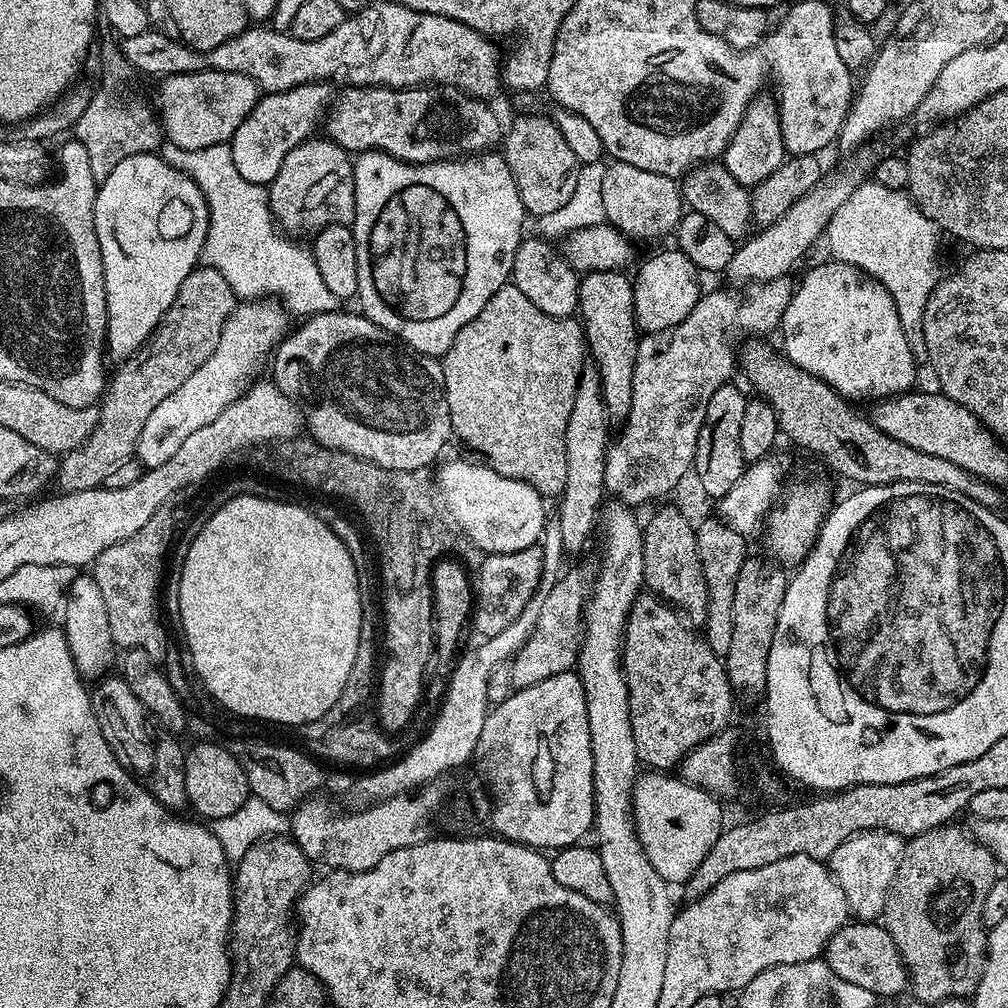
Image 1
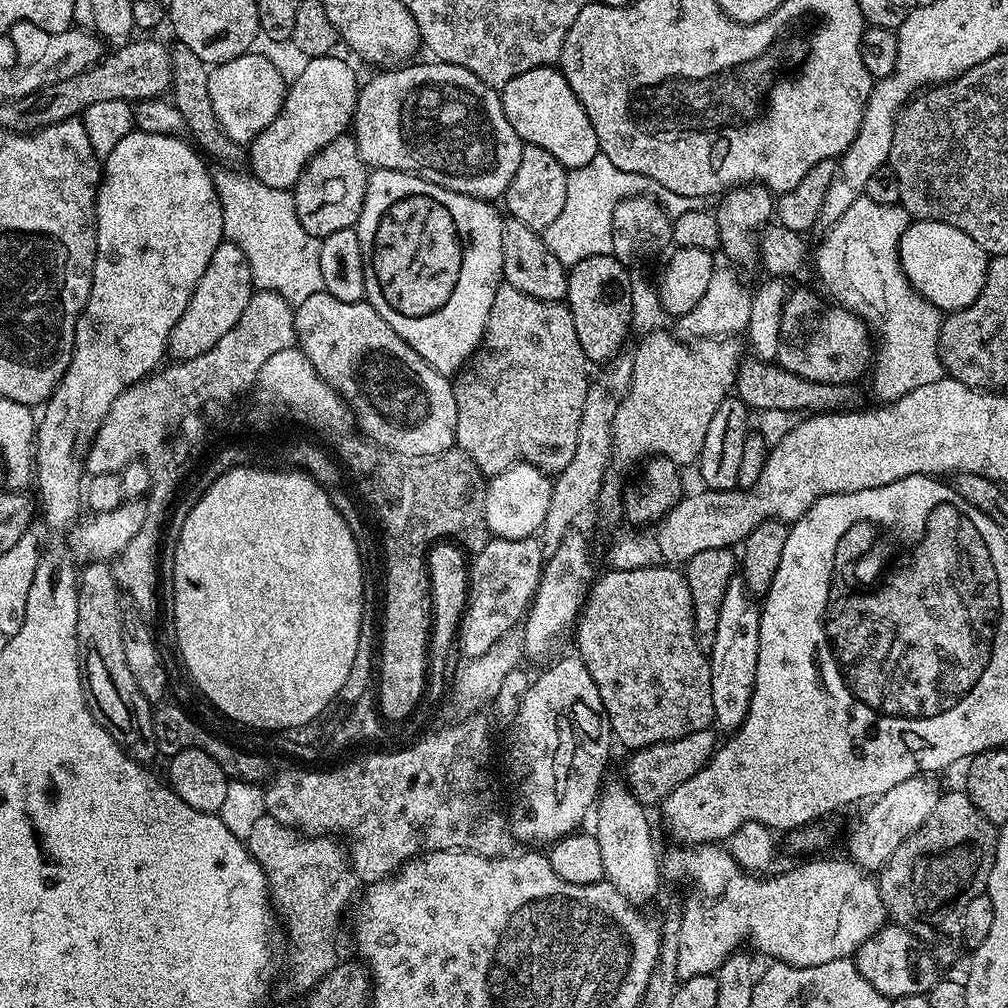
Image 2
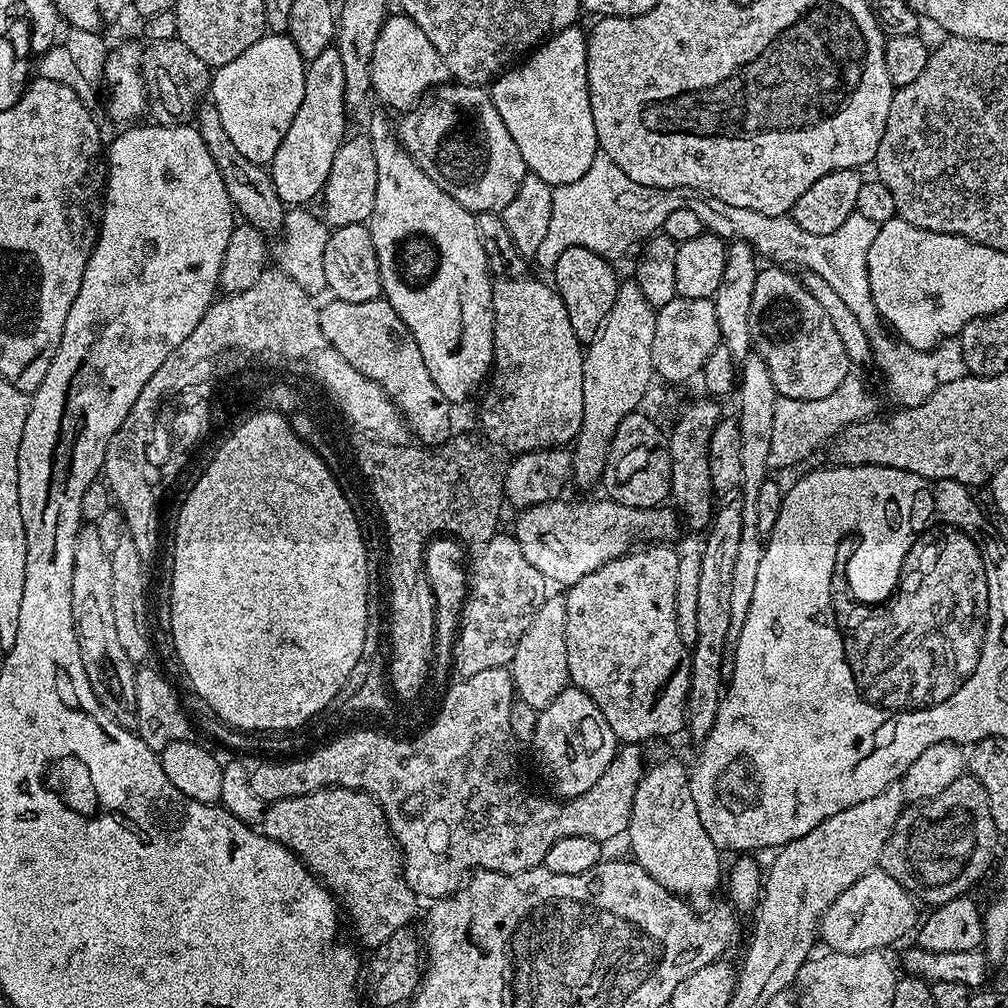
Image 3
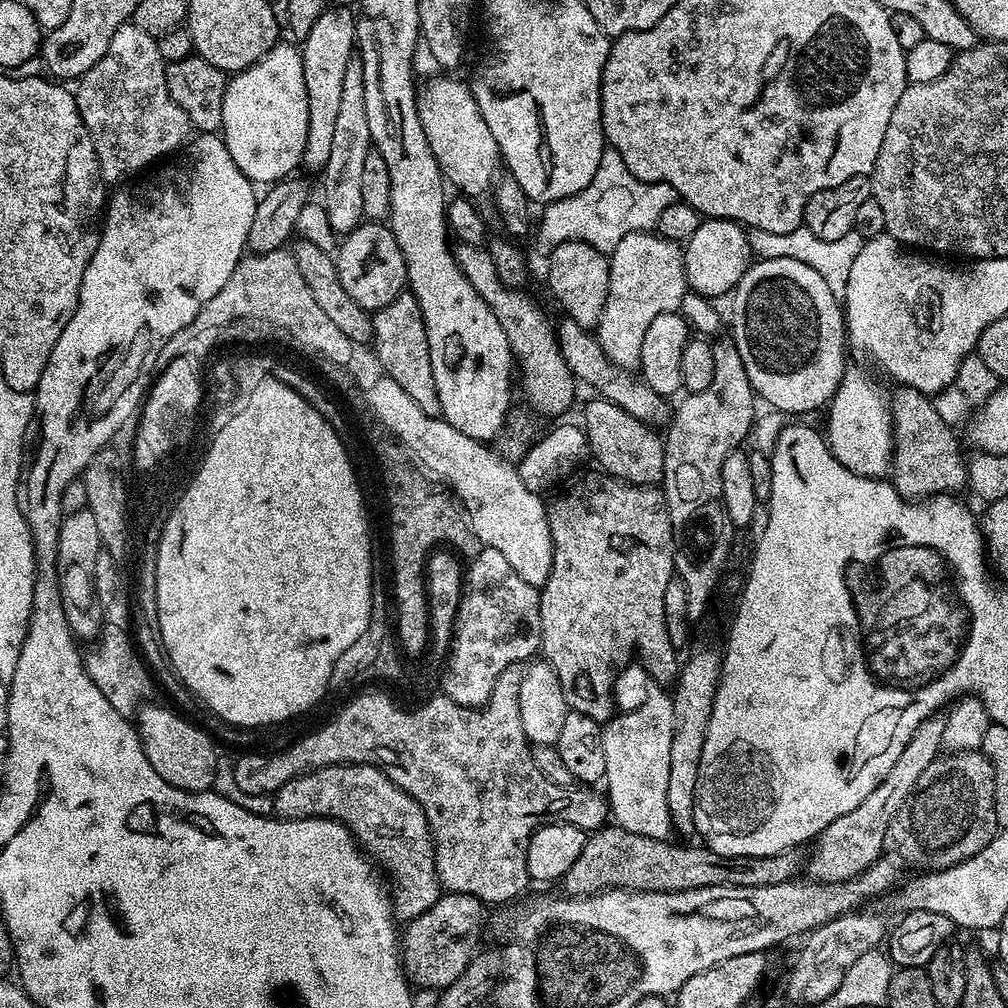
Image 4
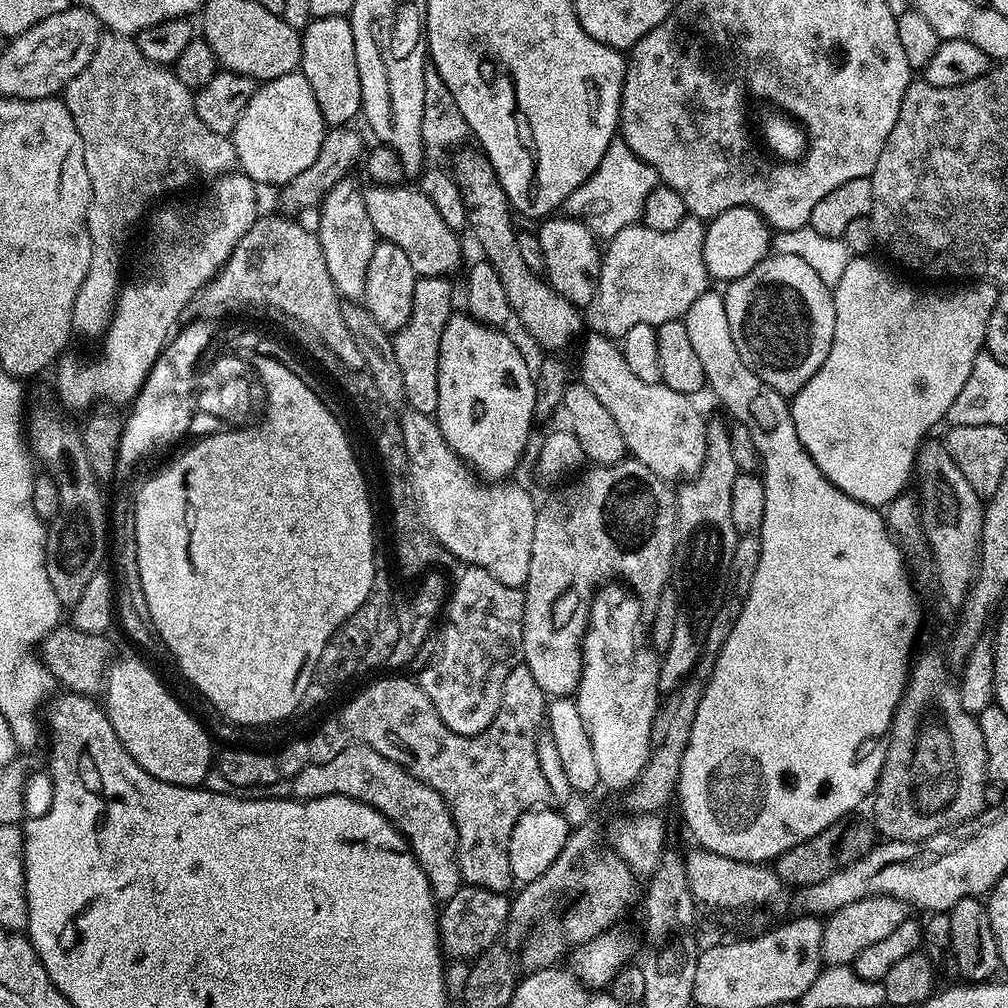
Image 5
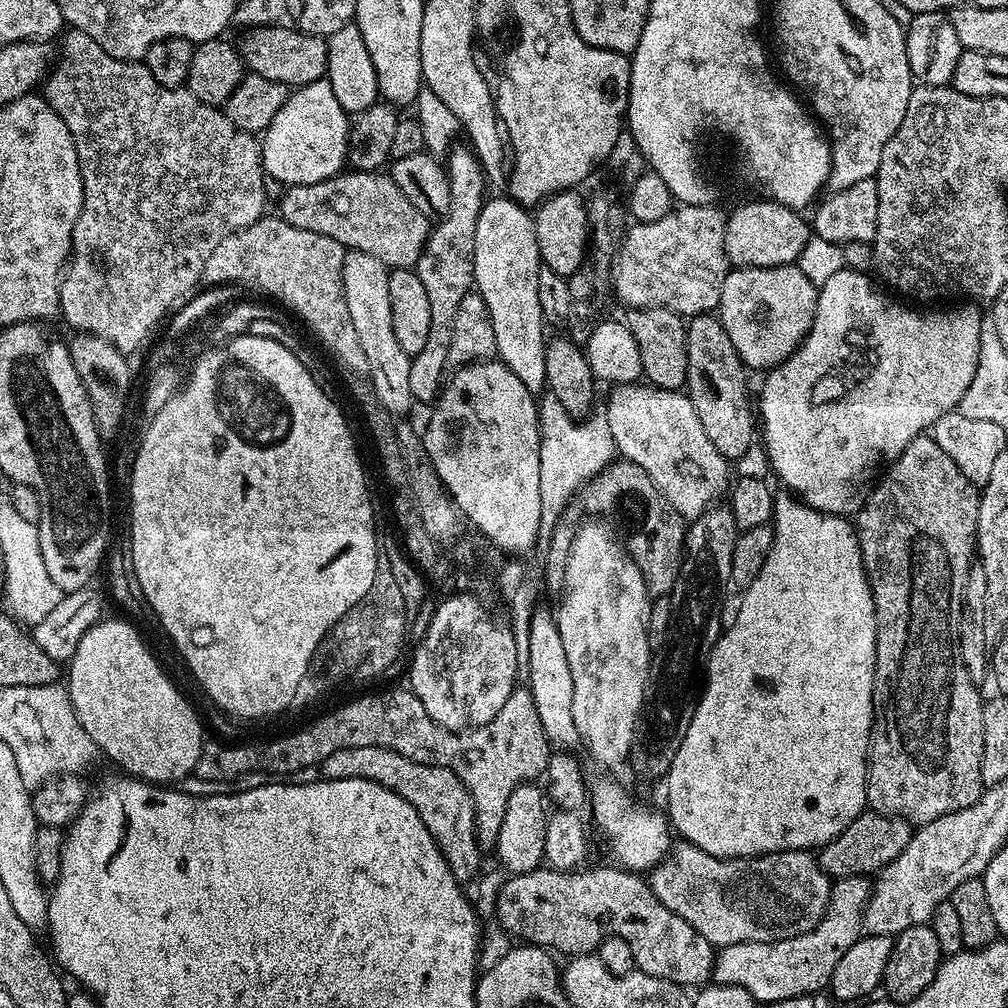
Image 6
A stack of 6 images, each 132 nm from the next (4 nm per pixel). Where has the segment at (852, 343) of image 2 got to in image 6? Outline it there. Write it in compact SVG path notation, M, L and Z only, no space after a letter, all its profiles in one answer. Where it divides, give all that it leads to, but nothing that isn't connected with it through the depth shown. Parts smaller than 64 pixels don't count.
M783 264L777 268L733 267L722 282L718 318L726 334L730 334L730 342L734 342L734 350L740 356L740 361L749 369L771 370L791 356L812 328L817 291L817 285L812 284L796 264Z

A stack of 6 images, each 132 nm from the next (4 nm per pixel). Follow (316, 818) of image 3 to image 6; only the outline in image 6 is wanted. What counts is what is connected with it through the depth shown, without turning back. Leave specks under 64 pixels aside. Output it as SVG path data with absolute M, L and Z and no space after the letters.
M371 744L370 746L350 746L346 750L334 750L330 758L320 763L318 772L325 780L362 778L386 786L418 810L422 822L426 822L426 830L430 830L430 834L435 838L436 845L446 858L456 880L467 882L479 874L482 849L476 841L474 802L464 783L448 768L437 764L419 764L394 750Z

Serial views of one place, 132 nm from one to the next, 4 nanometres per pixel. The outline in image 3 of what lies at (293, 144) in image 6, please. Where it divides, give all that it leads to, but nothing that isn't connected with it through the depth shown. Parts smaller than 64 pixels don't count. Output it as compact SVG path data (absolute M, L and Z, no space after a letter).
M265 34L236 62L226 62L210 76L210 103L217 108L231 142L251 162L271 165L306 90L306 62L286 34Z

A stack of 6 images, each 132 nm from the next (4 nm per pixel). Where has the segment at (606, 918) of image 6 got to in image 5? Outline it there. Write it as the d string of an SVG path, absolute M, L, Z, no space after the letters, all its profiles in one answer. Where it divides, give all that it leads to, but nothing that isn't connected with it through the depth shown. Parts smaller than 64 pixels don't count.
M461 886L439 909L440 946L445 957L456 962L472 962L477 956L501 939L508 922L510 900L505 893L491 892L485 888Z

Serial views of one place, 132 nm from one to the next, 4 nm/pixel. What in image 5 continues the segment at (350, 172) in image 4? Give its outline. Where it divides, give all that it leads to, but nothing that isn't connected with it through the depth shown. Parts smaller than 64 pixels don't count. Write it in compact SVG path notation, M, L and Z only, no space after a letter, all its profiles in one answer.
M353 178L339 180L332 189L324 195L318 209L320 212L317 236L322 246L326 268L330 272L337 293L346 300L361 299L368 278L369 264L373 258L374 246L378 237L374 230L370 214L366 211L364 188Z

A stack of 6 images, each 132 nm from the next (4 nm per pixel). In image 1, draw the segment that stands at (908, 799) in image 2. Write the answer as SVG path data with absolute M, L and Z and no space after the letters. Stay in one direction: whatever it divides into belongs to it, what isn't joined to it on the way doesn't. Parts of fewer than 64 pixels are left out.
M859 832L854 834L838 850L830 861L832 877L838 882L848 903L848 911L857 921L872 922L883 917L886 898L898 870L898 862L904 853L905 837L893 832Z

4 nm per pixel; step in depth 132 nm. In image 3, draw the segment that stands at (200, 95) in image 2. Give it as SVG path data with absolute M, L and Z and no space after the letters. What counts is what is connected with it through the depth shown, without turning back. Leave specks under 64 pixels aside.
M210 102L202 104L197 109L196 127L202 134L202 140L206 143L206 148L210 151L210 156L218 167L222 180L226 183L226 192L230 195L235 211L247 223L264 233L265 237L279 237L284 230L286 206L278 198L271 173L263 165L251 162L250 158L239 153L238 146L231 142L226 128L221 123L217 108Z

